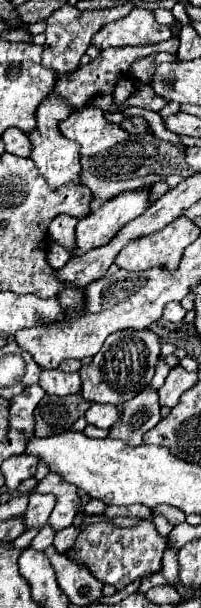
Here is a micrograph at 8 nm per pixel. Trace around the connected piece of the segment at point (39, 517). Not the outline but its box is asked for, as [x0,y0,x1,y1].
[23,492,55,530]

